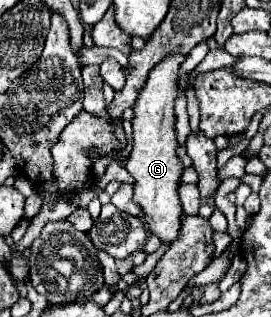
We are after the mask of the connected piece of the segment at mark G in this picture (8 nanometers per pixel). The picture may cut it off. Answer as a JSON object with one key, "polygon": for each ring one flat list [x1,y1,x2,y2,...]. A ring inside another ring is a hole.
{"polygon":[[172,52,150,70,148,80,134,104,132,152,126,162,126,170,134,176,134,202,142,208,142,218,148,232,160,238,162,244,178,240,182,226,180,218,184,214,178,198,178,186,184,172,184,164,176,154,178,140,176,140,176,114,174,114,180,66,184,60,186,60,184,54]]}

